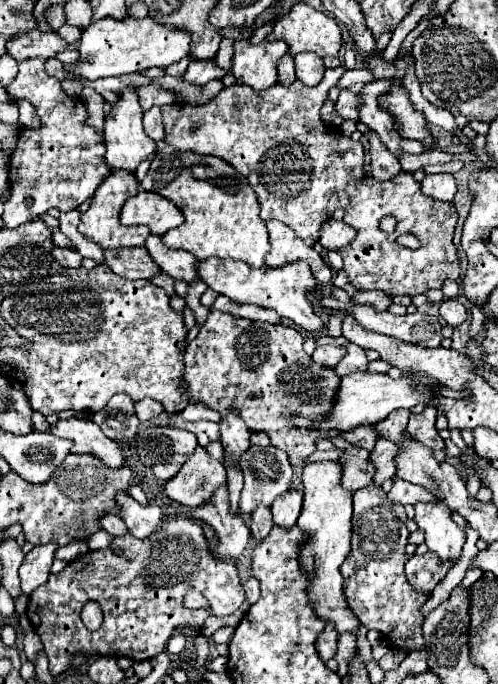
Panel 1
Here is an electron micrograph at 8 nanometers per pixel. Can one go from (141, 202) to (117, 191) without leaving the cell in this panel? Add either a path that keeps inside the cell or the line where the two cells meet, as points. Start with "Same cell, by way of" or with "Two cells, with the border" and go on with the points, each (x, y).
Two cells, with the border (141, 188), (136, 195), (130, 197), (124, 203), (120, 213), (120, 221), (125, 226), (146, 226), (151, 231), (151, 234)

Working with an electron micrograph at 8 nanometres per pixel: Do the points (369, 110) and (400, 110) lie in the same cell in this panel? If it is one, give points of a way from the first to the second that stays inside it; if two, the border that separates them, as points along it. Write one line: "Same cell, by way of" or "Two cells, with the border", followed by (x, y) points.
Two cells, with the border (395, 82), (391, 86), (390, 92), (384, 93), (384, 96), (379, 98), (379, 104), (392, 116), (396, 125)

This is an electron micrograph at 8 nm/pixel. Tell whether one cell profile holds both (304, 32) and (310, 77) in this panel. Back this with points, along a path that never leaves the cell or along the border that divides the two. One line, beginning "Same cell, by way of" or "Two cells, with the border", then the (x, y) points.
Two cells, with the border (294, 57), (298, 55), (298, 53), (314, 52), (318, 57), (323, 58)

